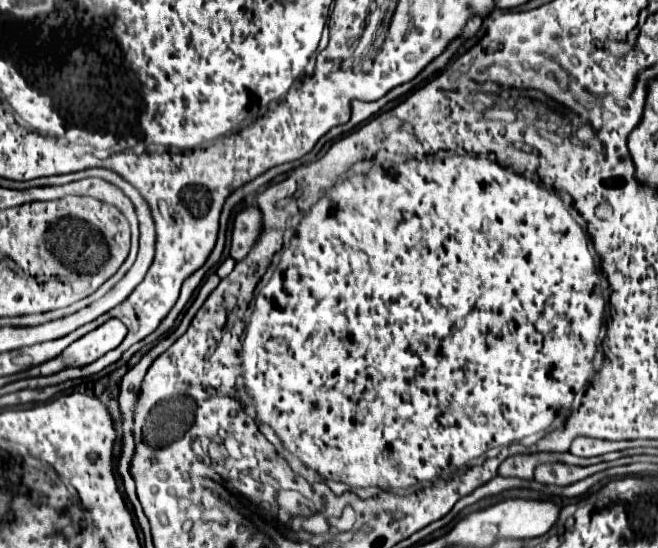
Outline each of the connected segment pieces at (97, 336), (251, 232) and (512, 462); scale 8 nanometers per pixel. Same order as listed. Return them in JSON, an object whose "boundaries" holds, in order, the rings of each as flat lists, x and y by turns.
{"boundaries":[[[115,318,115,322,109,320,103,326,91,330,89,334,79,338,77,342,73,342,65,352,61,352,59,358,53,358,49,362,49,372,53,374,53,372,61,370,67,364,87,366,93,360,97,360,103,354,107,354,110,350,117,348,123,342,125,336,127,336,125,324,121,324,117,318]],[[245,206,237,212,231,234,231,254,243,260,261,232,261,212,255,206]],[[541,452,541,454,525,454,525,456,511,456,499,466,499,474,505,478,521,478,521,480,533,480,533,472,539,464,571,464,571,466,589,466,595,464,595,458,579,458,569,452,565,454,551,454,551,452]]]}

